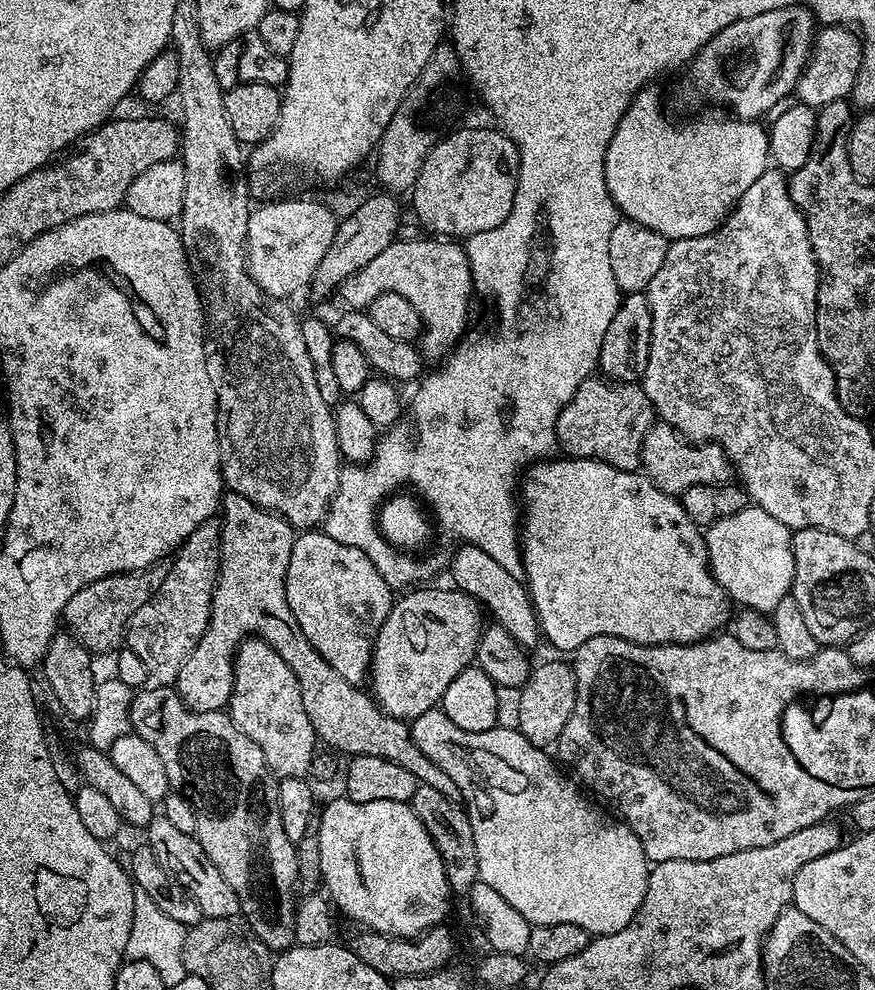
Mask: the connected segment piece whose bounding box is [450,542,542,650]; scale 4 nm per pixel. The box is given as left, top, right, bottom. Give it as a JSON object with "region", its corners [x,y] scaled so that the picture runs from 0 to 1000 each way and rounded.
{"region":[[[527,548],[527,554],[515,559],[514,581],[522,595],[531,598],[534,602],[541,602],[562,621],[561,625],[573,630],[577,636],[600,657],[608,657],[613,649],[618,649],[619,639],[616,627],[613,625],[613,615],[608,612],[608,603],[603,601],[603,595],[597,589],[594,582],[583,580],[583,576],[574,576],[560,560],[546,552],[537,548]]]}

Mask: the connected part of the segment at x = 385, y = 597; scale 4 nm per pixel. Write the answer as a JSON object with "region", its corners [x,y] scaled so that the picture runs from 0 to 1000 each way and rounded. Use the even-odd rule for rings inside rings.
{"region":[[[370,535],[344,536],[335,544],[331,556],[327,608],[331,608],[331,616],[354,653],[359,653],[395,689],[415,692],[423,683],[430,642],[450,609],[449,595],[443,593],[419,560],[383,546]]]}

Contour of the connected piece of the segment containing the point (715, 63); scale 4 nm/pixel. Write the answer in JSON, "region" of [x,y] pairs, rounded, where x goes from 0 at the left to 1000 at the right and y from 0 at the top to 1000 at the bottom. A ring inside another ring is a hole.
{"region":[[[898,6],[848,18],[811,37],[791,58],[777,97],[786,105],[819,101],[819,106],[834,111],[835,116],[864,121],[890,101],[909,94],[912,79],[928,56],[934,31],[933,17],[918,6]]]}

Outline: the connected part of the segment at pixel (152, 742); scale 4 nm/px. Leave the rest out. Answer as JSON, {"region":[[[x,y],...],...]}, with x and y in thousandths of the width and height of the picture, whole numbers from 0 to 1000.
{"region":[[[169,693],[157,698],[147,715],[150,738],[161,743],[185,766],[190,782],[200,799],[219,813],[225,827],[223,846],[245,871],[249,883],[263,891],[263,899],[274,912],[278,932],[307,960],[328,960],[338,948],[338,914],[341,912],[341,867],[337,852],[322,838],[318,822],[318,788],[306,777],[295,754],[266,729],[259,718],[219,719],[206,708],[205,699],[192,693]]]}

